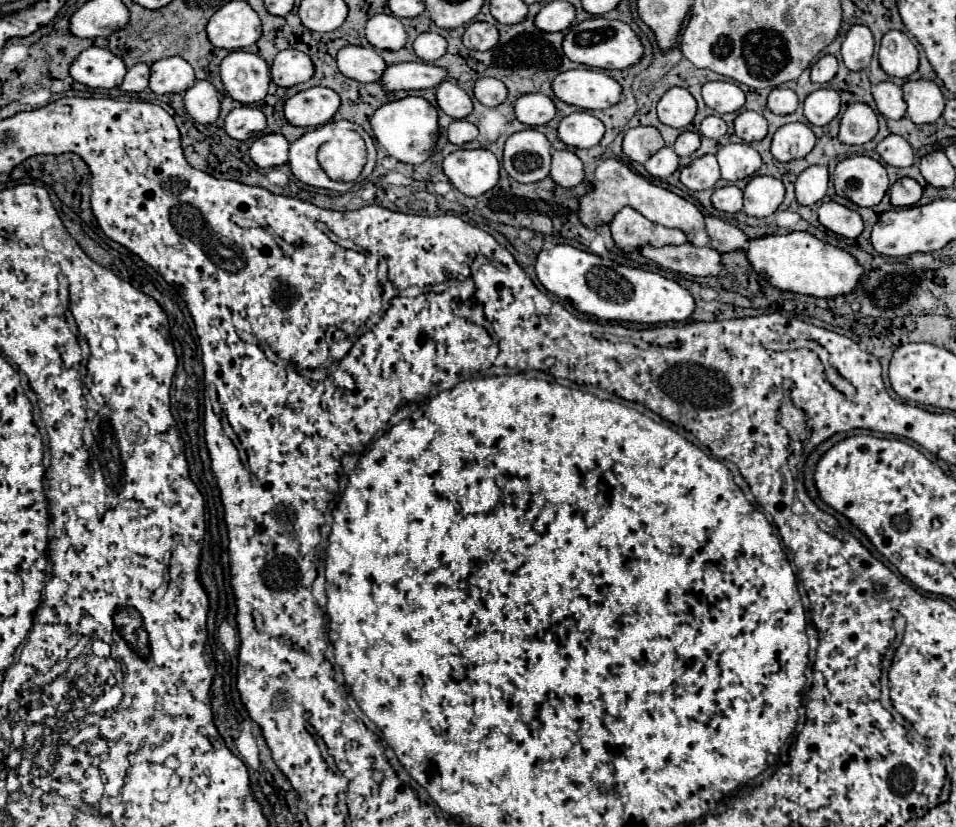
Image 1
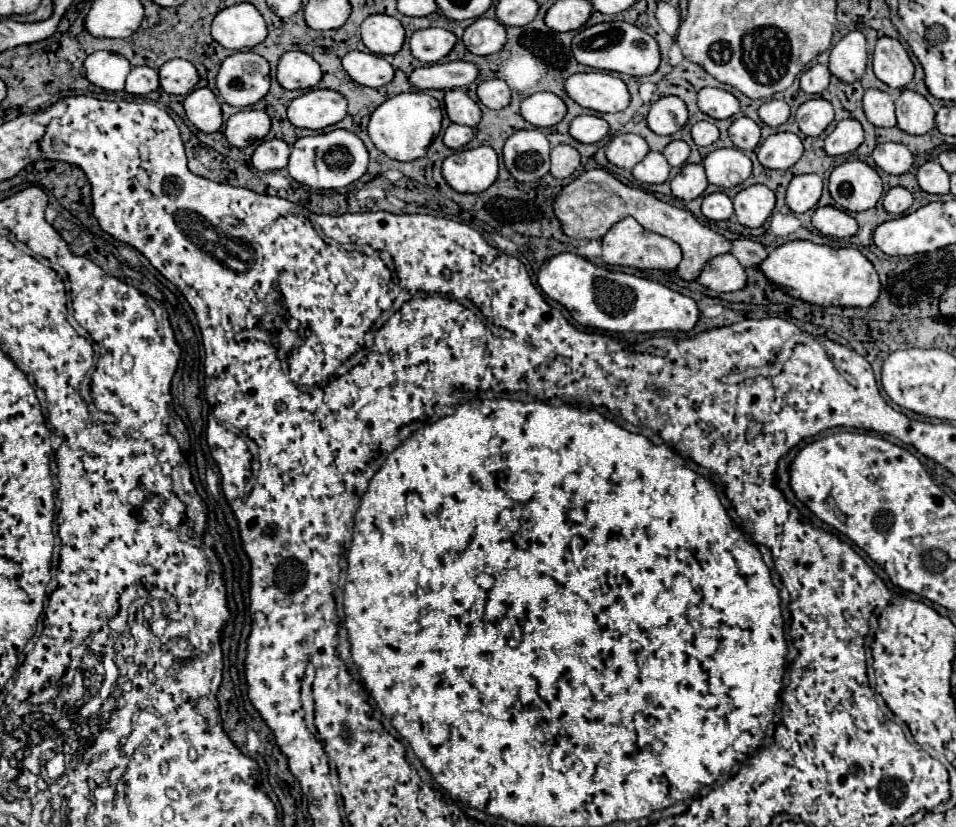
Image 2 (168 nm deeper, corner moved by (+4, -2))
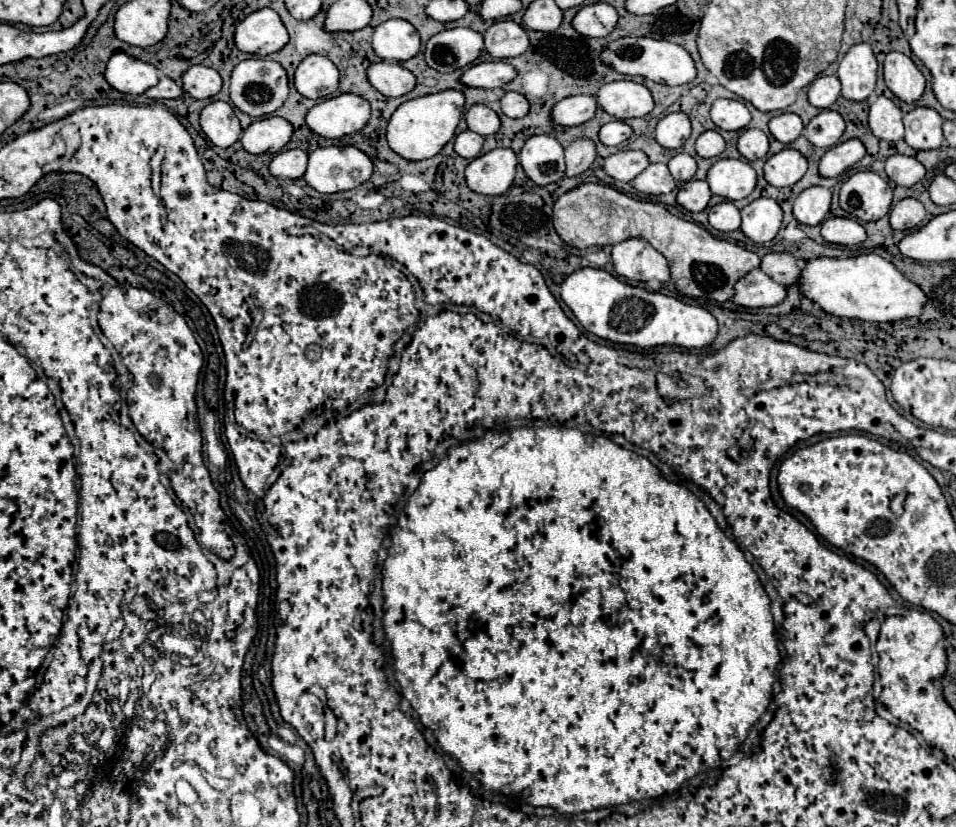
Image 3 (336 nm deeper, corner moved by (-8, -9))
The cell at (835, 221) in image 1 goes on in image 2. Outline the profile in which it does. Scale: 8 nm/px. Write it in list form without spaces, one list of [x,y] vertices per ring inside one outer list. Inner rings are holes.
[[[824,206],[816,208],[812,214],[812,226],[822,234],[822,236],[836,236],[836,238],[850,238],[856,234],[858,224],[856,220],[834,206]]]

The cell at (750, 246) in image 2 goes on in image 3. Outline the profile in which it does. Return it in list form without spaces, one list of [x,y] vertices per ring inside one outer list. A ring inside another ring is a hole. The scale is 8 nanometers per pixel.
[[[768,253],[762,257],[760,269],[784,287],[792,287],[800,281],[800,271],[804,269],[804,265],[806,261],[796,259],[790,253]]]

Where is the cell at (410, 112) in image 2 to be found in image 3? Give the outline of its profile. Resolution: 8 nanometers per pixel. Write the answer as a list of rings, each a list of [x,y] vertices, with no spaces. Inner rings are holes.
[[[444,89],[438,93],[430,93],[424,97],[414,97],[406,103],[402,103],[388,123],[388,143],[390,147],[410,161],[430,159],[434,157],[452,137],[458,127],[458,121],[464,111],[464,93],[458,89]]]

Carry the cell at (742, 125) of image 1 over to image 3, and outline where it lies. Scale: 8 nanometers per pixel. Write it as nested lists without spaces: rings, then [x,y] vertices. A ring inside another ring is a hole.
[[[746,129],[738,139],[738,151],[748,161],[764,159],[768,153],[768,137],[760,129]]]

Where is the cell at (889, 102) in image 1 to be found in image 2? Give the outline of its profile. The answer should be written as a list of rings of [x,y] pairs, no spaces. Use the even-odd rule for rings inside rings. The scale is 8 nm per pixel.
[[[878,88],[866,90],[866,94],[864,94],[864,112],[866,112],[866,118],[874,126],[882,126],[882,128],[896,126],[894,100],[888,92],[882,92]]]

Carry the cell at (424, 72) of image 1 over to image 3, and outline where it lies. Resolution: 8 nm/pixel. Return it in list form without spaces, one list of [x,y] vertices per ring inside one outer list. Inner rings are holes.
[[[490,61],[490,63],[478,63],[466,69],[462,75],[462,83],[468,87],[484,87],[494,89],[510,83],[518,71],[506,63],[506,61]]]

